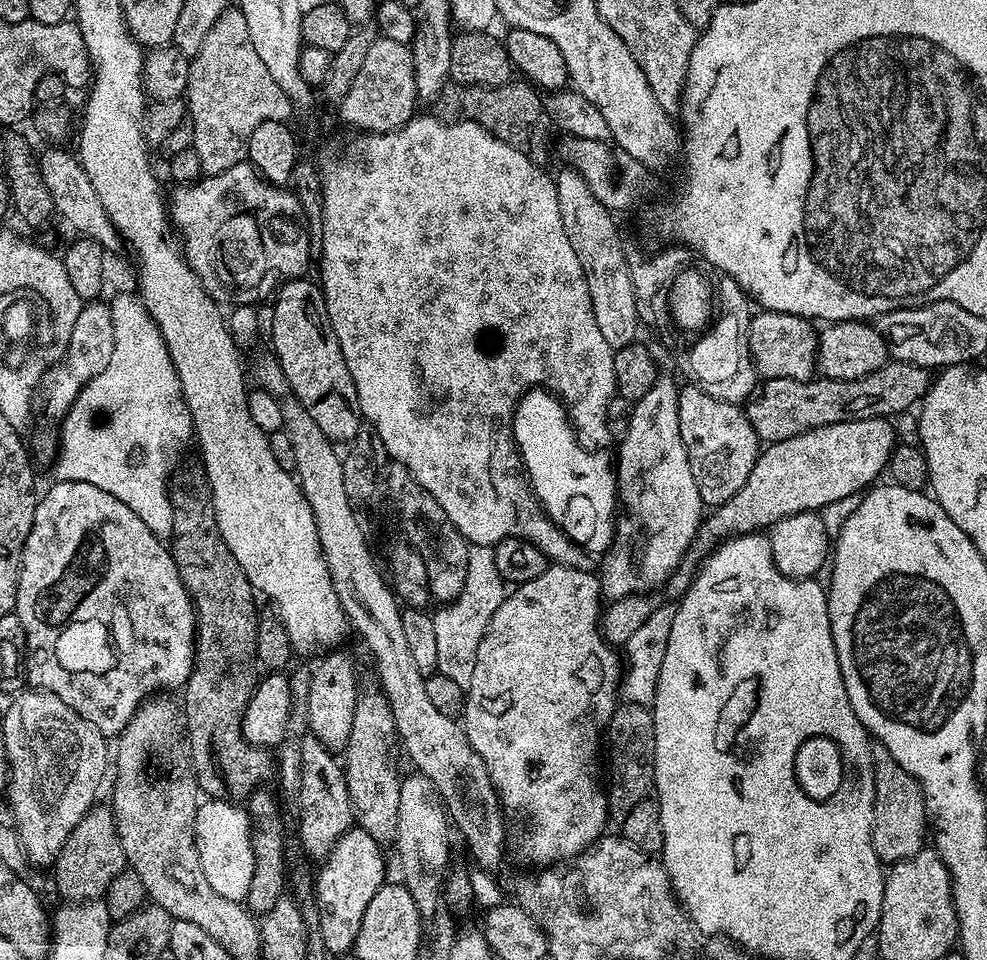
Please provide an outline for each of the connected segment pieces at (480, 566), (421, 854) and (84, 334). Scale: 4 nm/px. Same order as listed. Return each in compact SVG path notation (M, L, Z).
M474 544L468 547L467 556L467 576L466 586L463 587L462 594L456 600L443 605L442 610L433 613L434 631L437 634L437 673L446 678L453 679L459 685L468 687L471 675L474 674L475 663L478 656L478 645L485 636L489 623L494 616L494 611L502 604L507 596L508 590L506 582L498 574L498 568L495 565L493 547L491 545Z
M417 772L410 774L405 775L400 782L398 830L393 847L395 850L386 866L389 871L394 870L394 884L418 888L424 876L424 868L418 862L422 862L430 870L440 870L449 862L452 824L447 809L430 780Z
M95 299L85 303L78 317L78 322L71 331L67 347L63 349L64 360L57 362L53 368L45 367L39 382L39 391L44 391L44 416L48 420L63 421L72 403L89 382L110 363L114 355L114 318L112 305L103 299Z

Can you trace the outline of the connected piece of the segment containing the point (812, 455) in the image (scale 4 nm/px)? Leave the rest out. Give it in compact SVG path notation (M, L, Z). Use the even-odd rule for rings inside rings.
M883 416L847 420L818 426L794 438L767 445L754 462L746 486L726 503L715 505L703 517L694 541L695 551L707 554L731 537L760 534L782 518L803 512L820 512L830 502L863 493L881 479L892 451L896 449L898 437L892 423Z

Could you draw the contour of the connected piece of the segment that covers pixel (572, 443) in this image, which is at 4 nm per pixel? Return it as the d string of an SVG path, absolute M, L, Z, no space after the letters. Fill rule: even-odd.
M541 386L525 391L512 419L512 432L520 452L521 465L541 508L571 540L585 542L592 534L600 534L600 550L609 550L615 536L614 519L618 508L616 475L611 455L607 451L587 451L583 448L560 399Z

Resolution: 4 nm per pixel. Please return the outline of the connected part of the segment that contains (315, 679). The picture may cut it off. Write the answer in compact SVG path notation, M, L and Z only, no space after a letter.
M332 650L323 655L316 664L316 669L311 669L308 677L308 697L302 702L303 708L308 710L308 728L311 735L322 742L329 752L339 753L350 742L350 730L354 730L354 706L360 693L361 685L356 684L356 668L352 665L352 656L344 650Z

